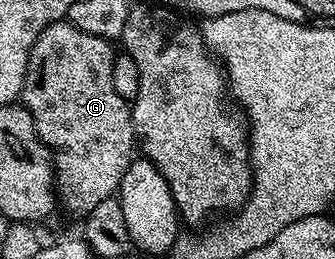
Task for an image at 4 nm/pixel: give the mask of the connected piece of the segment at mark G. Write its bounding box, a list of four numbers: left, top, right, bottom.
[20,19,136,215]

